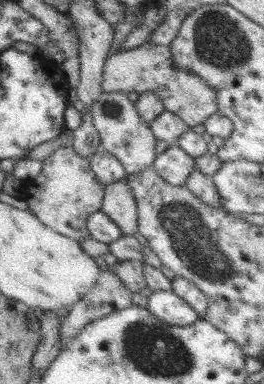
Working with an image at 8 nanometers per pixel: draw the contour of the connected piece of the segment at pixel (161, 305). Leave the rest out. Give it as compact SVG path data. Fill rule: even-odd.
M155 291L148 298L147 310L157 320L170 325L184 327L200 319L190 304L179 295L170 291Z

